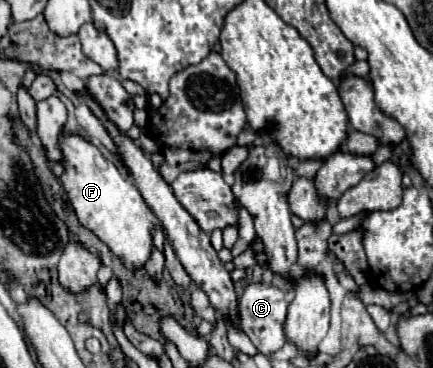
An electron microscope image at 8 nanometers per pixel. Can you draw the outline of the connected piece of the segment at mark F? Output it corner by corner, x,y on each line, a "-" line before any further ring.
60,134
58,138
58,146
62,150
62,168
64,172
60,174
60,182
68,194
68,200
80,220
80,224
84,224
86,228
90,228
104,244
110,246
110,250
132,270
144,266
144,262
150,256
150,250
154,246
152,242
152,220
146,214
146,202
142,200
142,194
138,192
138,188
124,180
118,172
118,168
106,160
102,156
102,152
90,144
86,138
82,138
80,134

